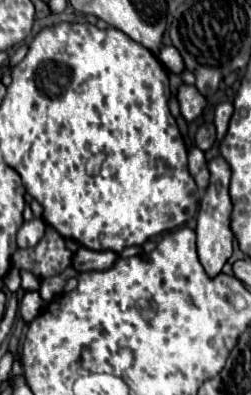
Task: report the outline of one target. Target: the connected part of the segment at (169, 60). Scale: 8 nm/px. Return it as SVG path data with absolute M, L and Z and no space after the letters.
M161 47L161 51L159 51L159 61L169 69L169 71L173 71L173 73L181 73L183 71L183 59L181 59L181 55L177 53L177 49L175 47Z

